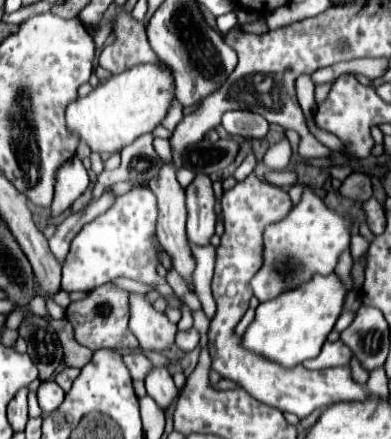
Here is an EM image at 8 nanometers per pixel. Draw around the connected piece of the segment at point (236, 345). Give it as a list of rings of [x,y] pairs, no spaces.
[[[253,173],[237,183],[233,189],[225,191],[221,201],[225,213],[225,233],[221,235],[221,243],[215,249],[215,275],[213,275],[213,299],[217,303],[215,317],[209,323],[209,353],[211,367],[225,379],[235,381],[241,389],[245,389],[251,397],[261,403],[267,403],[279,411],[289,411],[299,419],[305,419],[311,411],[327,407],[339,401],[363,401],[367,397],[365,385],[359,385],[351,379],[351,371],[347,367],[335,367],[325,371],[309,371],[301,367],[277,367],[269,359],[255,355],[253,351],[245,351],[241,337],[235,333],[237,323],[245,315],[249,307],[249,299],[253,297],[249,281],[263,265],[263,229],[287,215],[293,203],[289,193],[283,189],[275,189],[275,185],[267,181],[259,181]]]

